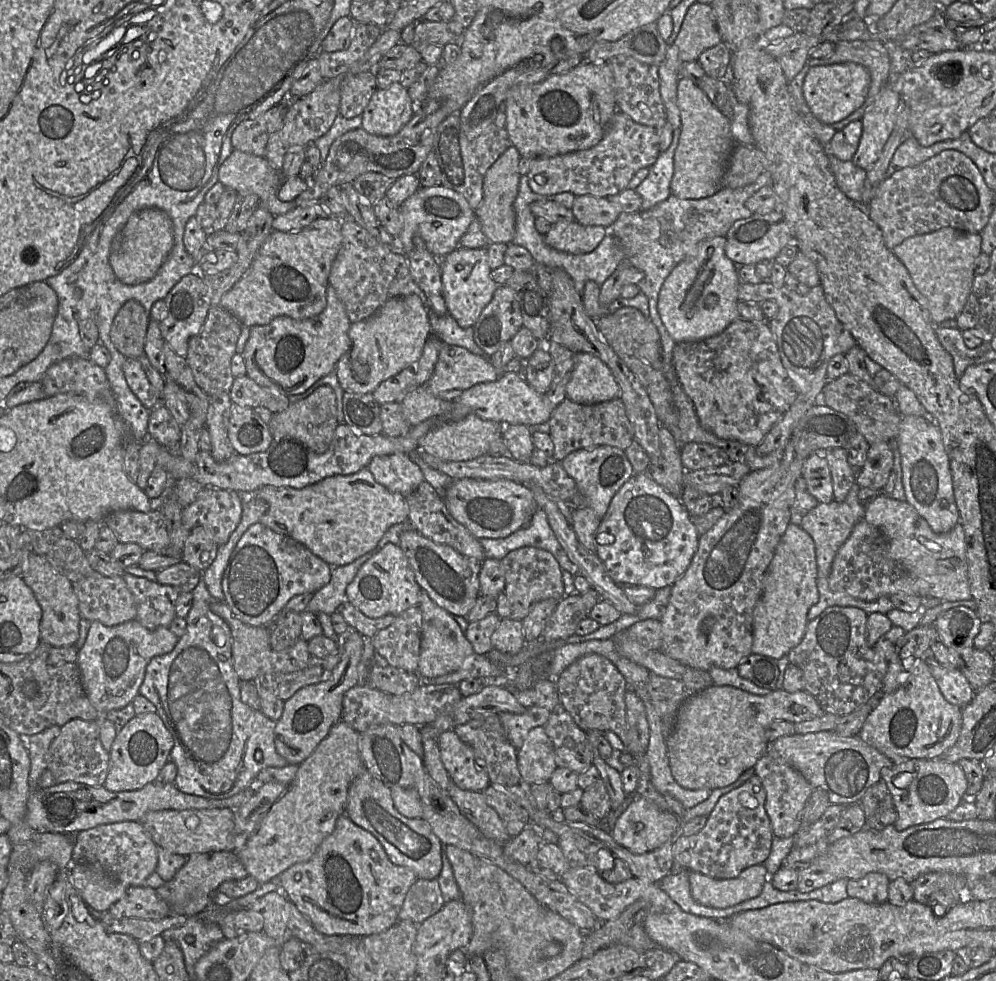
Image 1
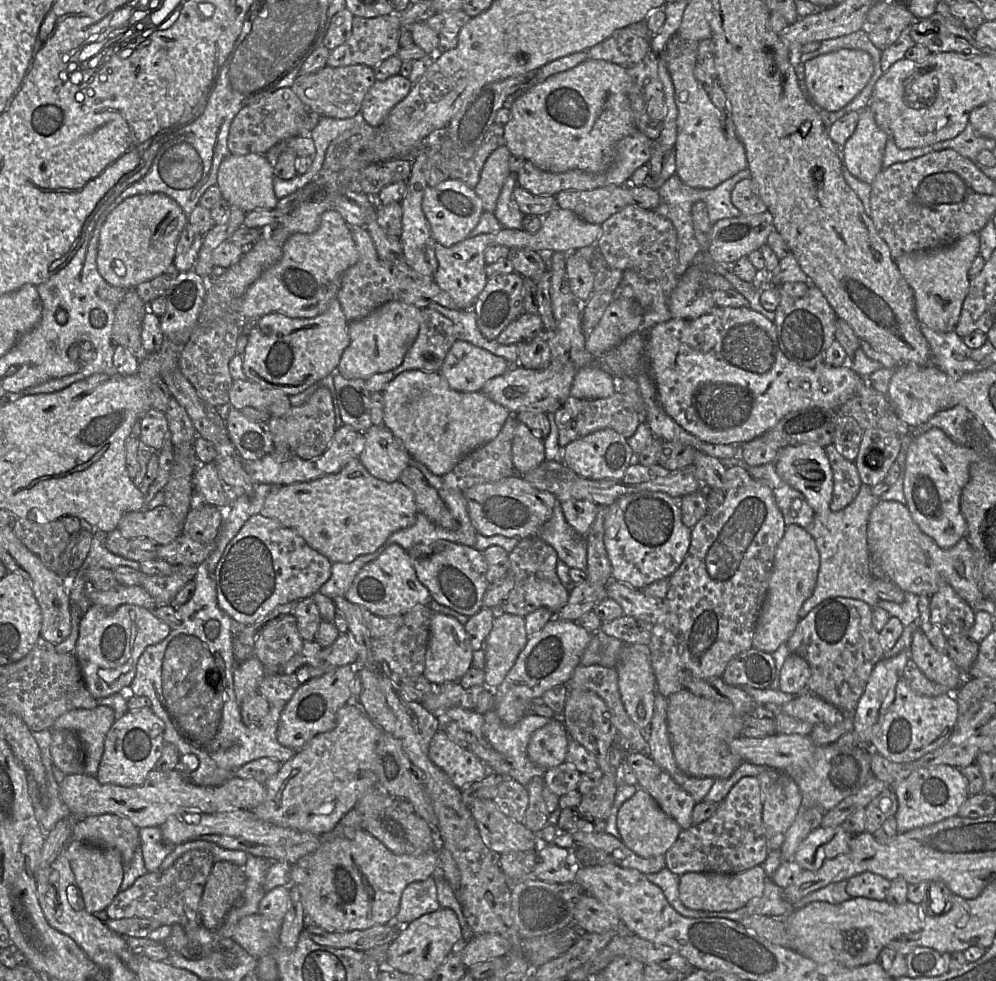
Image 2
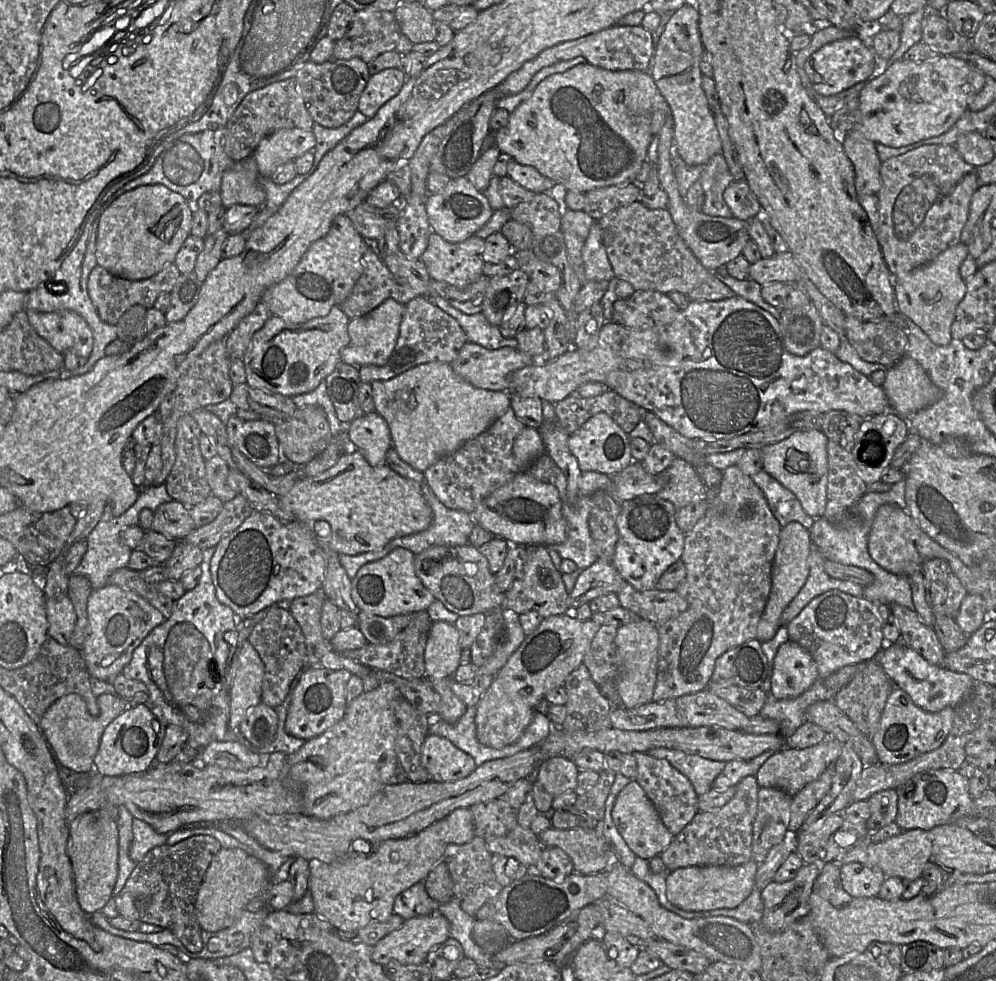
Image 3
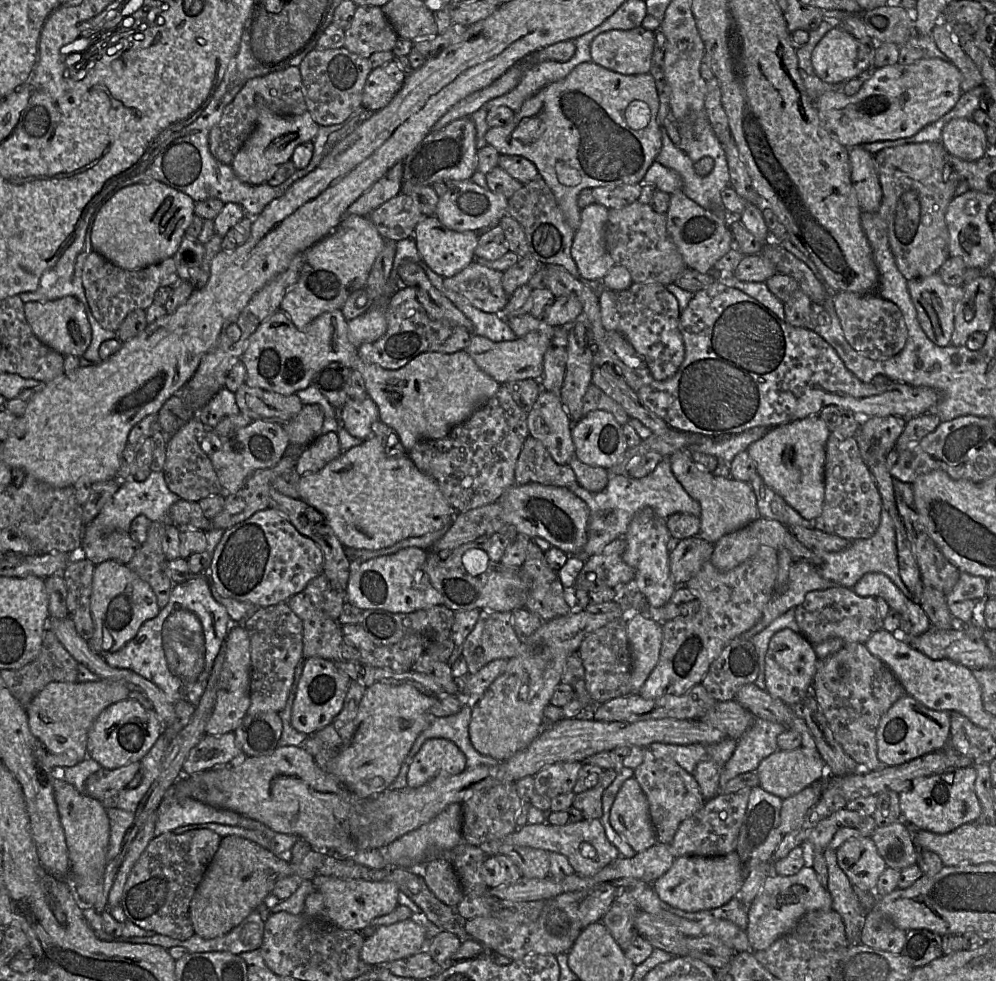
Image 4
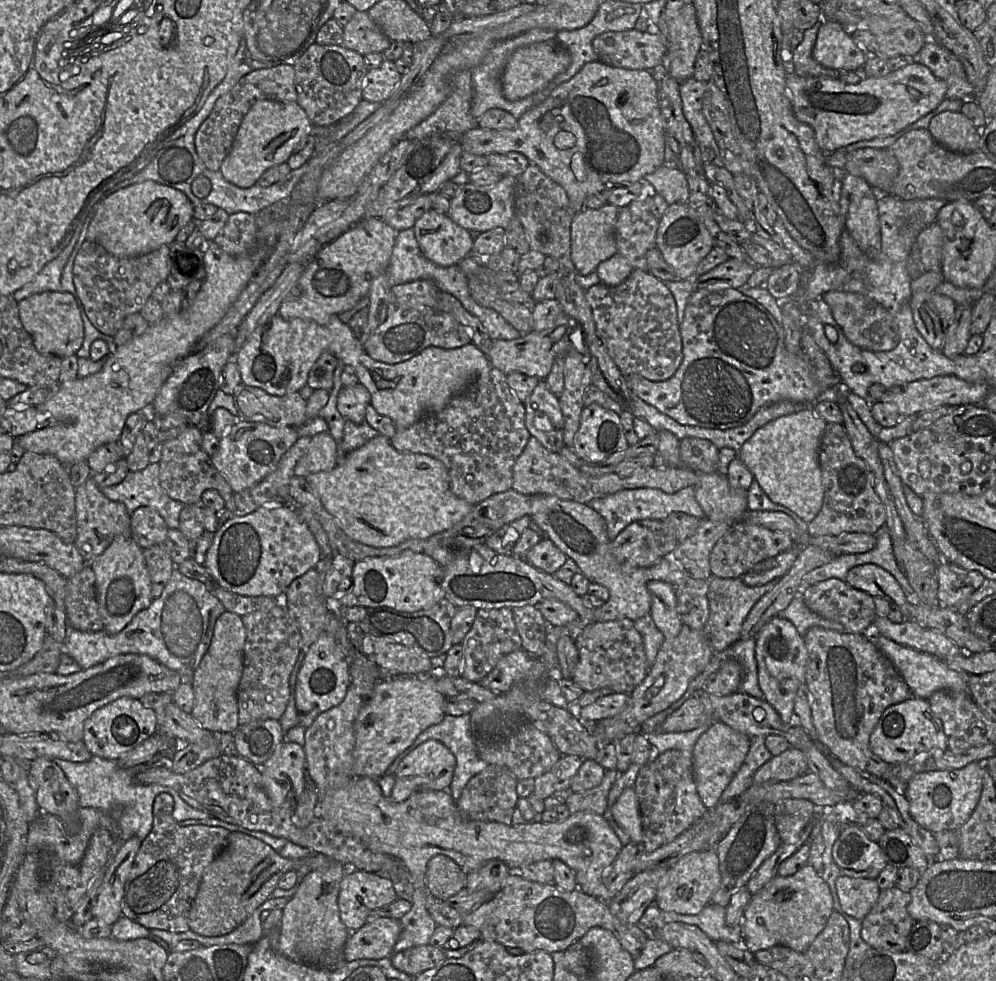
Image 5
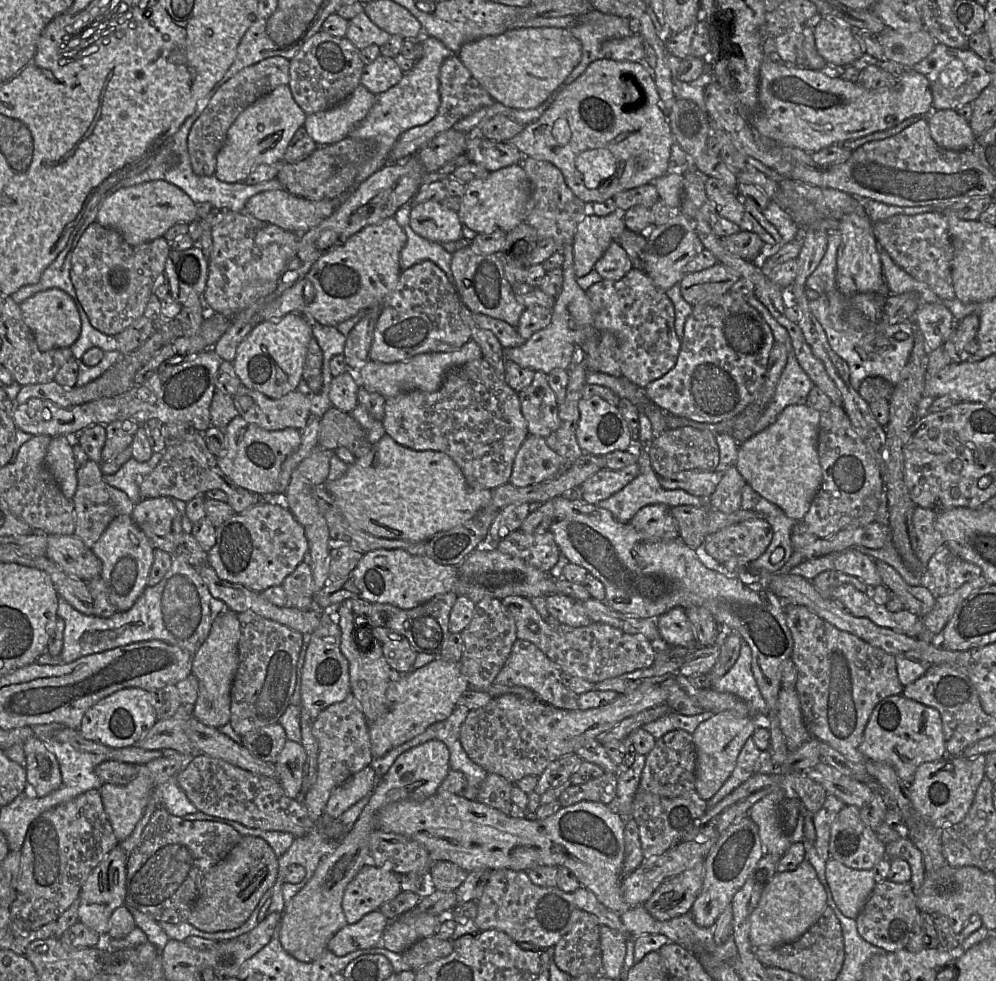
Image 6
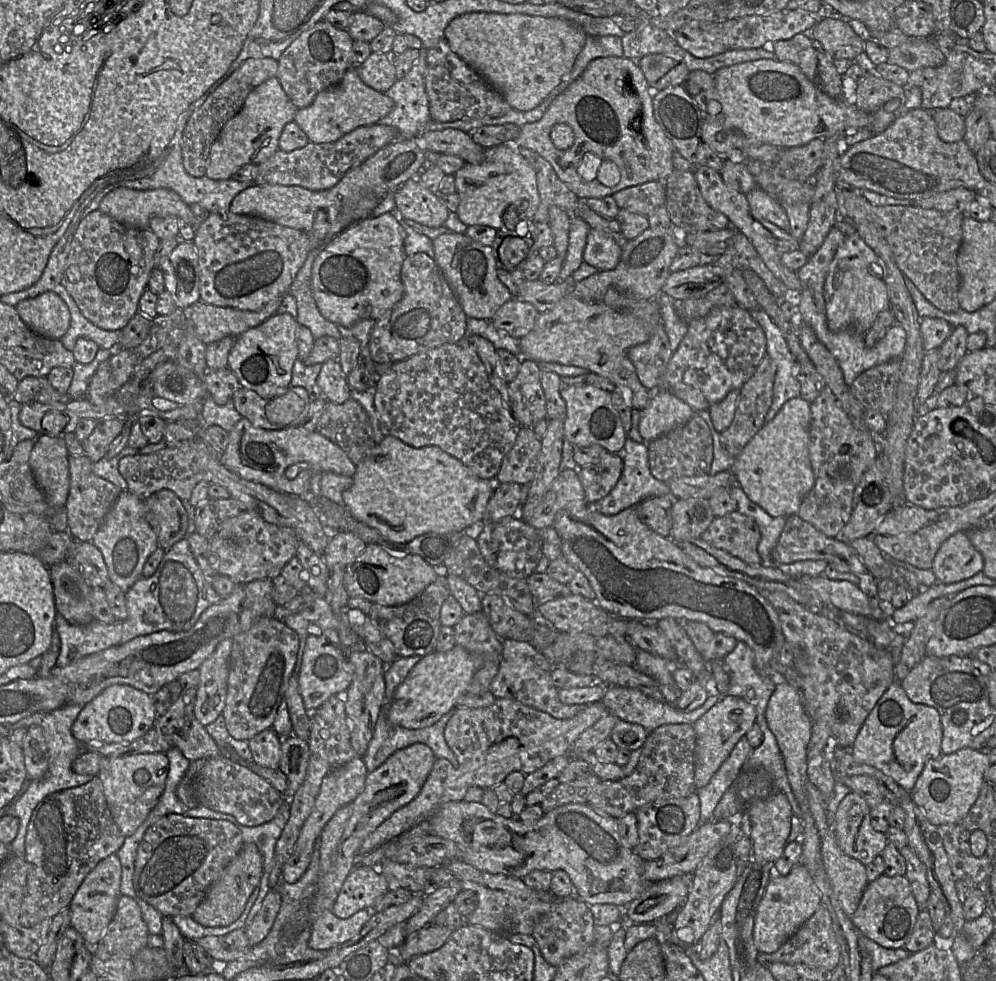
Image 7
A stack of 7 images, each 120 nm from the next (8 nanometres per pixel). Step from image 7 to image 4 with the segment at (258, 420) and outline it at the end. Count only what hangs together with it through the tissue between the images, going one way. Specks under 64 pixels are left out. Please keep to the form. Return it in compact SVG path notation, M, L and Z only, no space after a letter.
M243 383L235 392L240 413L252 420L277 422L281 425L295 418L303 407L296 393L283 395Z

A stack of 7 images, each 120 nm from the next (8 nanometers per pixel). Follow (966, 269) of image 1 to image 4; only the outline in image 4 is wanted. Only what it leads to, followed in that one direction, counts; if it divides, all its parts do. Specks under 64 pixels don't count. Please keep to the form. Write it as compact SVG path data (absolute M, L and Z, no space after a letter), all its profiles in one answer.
M937 273L907 281L907 289L916 310L918 323L927 338L938 347L951 345L955 308L963 297L963 286L945 284Z

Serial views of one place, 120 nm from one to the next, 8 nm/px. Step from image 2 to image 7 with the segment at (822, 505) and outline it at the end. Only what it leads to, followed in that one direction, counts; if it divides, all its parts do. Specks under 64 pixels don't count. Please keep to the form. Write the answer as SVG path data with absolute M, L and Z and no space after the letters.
M801 397L788 400L778 414L758 431L736 458L731 469L736 484L751 501L773 517L797 515L799 507L814 486L815 478L809 457L810 404Z

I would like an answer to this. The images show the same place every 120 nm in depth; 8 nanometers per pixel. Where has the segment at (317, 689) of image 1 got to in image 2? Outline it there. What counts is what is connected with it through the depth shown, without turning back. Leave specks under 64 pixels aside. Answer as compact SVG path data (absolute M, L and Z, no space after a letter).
M343 665L301 684L281 713L277 729L278 742L298 751L318 734L332 730L336 726L338 710L352 701L350 688L354 678L355 665Z

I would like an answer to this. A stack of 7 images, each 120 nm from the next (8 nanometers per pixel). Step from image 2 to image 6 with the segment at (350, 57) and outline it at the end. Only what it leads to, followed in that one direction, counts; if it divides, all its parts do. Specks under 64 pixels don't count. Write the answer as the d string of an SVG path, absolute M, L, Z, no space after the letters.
M362 12L349 20L346 37L359 50L362 50L370 45L382 46L389 40L391 35L376 26Z

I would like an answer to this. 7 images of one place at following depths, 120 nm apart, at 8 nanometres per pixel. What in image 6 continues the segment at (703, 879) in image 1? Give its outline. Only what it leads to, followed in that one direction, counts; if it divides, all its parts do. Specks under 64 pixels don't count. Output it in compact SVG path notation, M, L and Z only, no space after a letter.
M704 860L663 882L643 904L657 920L666 921L690 913L704 878Z

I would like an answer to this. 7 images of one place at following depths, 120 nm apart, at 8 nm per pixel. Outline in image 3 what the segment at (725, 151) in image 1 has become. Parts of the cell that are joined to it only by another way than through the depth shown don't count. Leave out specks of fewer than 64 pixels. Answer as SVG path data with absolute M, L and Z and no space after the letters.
M687 2L672 13L656 47L654 62L650 64L650 74L671 109L674 120L675 151L690 166L706 164L712 156L722 153L722 142L715 124L715 116L702 87L700 59L703 50L699 31L699 13L693 2Z

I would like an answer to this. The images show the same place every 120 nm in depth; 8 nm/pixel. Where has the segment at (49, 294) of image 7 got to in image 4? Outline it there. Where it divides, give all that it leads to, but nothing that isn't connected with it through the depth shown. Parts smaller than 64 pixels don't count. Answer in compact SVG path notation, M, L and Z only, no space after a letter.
M74 296L24 303L24 313L35 336L61 355L82 357L91 343L91 327L82 303Z

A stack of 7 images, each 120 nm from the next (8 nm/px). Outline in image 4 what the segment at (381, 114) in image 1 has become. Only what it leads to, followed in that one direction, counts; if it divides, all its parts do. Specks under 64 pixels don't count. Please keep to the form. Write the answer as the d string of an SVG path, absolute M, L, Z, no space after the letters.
M392 60L369 73L362 95L362 106L376 112L393 99L404 84L406 74Z

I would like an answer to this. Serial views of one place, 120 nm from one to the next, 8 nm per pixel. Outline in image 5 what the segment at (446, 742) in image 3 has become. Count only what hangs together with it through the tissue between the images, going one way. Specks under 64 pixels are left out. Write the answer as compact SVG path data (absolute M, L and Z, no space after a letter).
M427 740L399 763L394 773L395 783L389 798L394 802L401 802L420 791L448 790L455 766L455 756L443 743L437 740Z

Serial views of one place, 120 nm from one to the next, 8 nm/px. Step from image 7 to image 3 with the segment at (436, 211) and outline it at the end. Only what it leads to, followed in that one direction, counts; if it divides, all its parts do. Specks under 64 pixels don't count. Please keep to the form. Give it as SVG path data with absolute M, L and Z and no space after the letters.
M432 231L421 256L430 277L457 288L464 288L483 274L481 253L485 240L476 235L451 243Z

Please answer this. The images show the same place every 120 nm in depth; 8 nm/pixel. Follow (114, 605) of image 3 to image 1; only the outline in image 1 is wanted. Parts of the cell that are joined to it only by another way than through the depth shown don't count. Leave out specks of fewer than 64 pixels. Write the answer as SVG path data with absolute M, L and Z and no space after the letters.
M135 619L115 626L105 626L98 621L90 622L87 638L77 652L82 687L100 715L121 709L139 694L145 669L149 661L173 650L178 637L168 627L155 629L143 627Z

